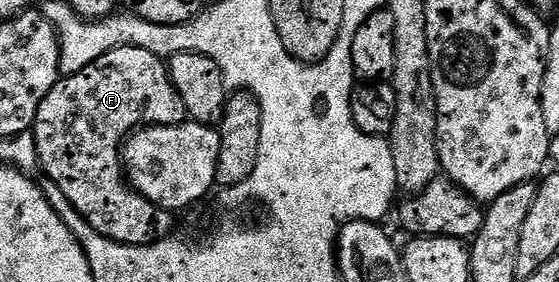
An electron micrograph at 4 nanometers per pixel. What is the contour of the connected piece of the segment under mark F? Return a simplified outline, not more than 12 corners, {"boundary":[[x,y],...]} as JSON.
{"boundary":[[116,47],[34,124],[47,178],[95,231],[147,247],[174,215],[132,190],[137,129],[189,122],[168,64]]}

